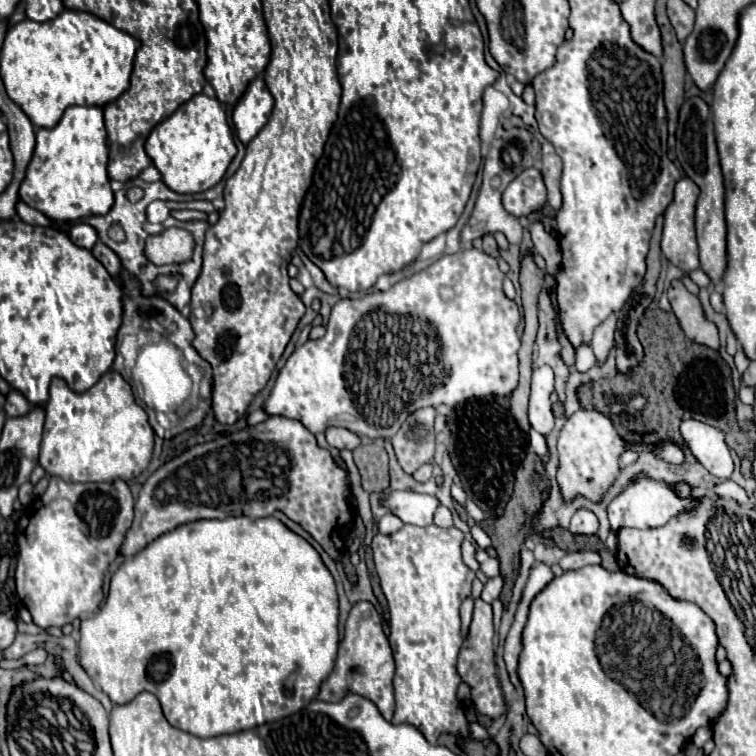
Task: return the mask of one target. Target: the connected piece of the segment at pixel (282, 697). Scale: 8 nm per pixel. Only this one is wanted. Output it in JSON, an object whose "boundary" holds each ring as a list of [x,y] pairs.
{"boundary":[[[229,516],[225,520],[197,520],[183,524],[137,552],[133,558],[125,560],[119,570],[111,576],[111,588],[105,604],[91,618],[81,620],[81,666],[87,670],[91,680],[101,686],[101,690],[115,704],[131,702],[139,692],[151,692],[159,698],[163,714],[171,726],[189,732],[199,738],[211,738],[221,734],[233,734],[249,730],[273,720],[281,720],[299,712],[309,704],[321,682],[333,672],[339,646],[339,600],[335,592],[335,580],[327,566],[323,564],[319,552],[299,534],[289,530],[281,520],[267,516],[251,520],[247,516]]]}

